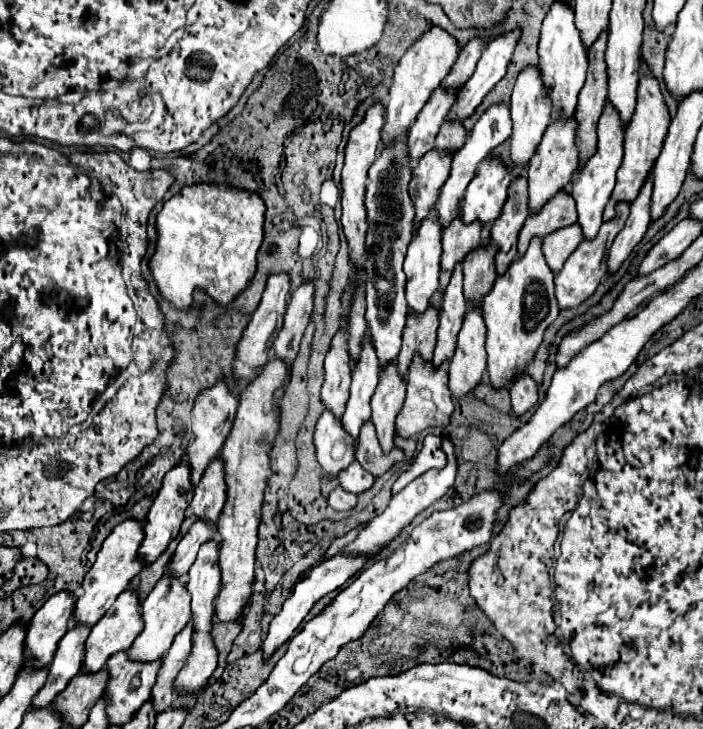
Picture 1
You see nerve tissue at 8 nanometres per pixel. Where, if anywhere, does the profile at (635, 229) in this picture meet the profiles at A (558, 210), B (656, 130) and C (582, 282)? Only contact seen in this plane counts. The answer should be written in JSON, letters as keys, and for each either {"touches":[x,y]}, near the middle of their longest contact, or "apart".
{"A":"apart","B":{"touches":[640,190]},"C":{"touches":[614,238]}}

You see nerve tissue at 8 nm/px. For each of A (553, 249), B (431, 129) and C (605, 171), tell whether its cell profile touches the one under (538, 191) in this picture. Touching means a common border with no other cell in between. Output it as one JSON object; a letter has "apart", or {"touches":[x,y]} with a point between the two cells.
{"A":"apart","B":"apart","C":{"touches":[571,179]}}

